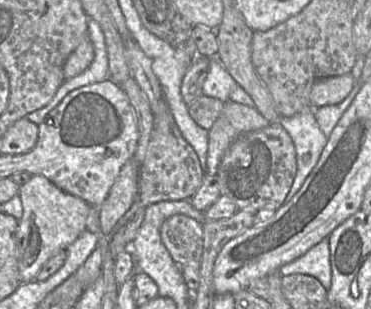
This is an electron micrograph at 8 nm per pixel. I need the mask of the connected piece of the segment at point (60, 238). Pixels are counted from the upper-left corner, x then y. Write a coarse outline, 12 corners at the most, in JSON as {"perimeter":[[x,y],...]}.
{"perimeter":[[40,174],[18,192],[22,282],[87,230],[91,205]]}

